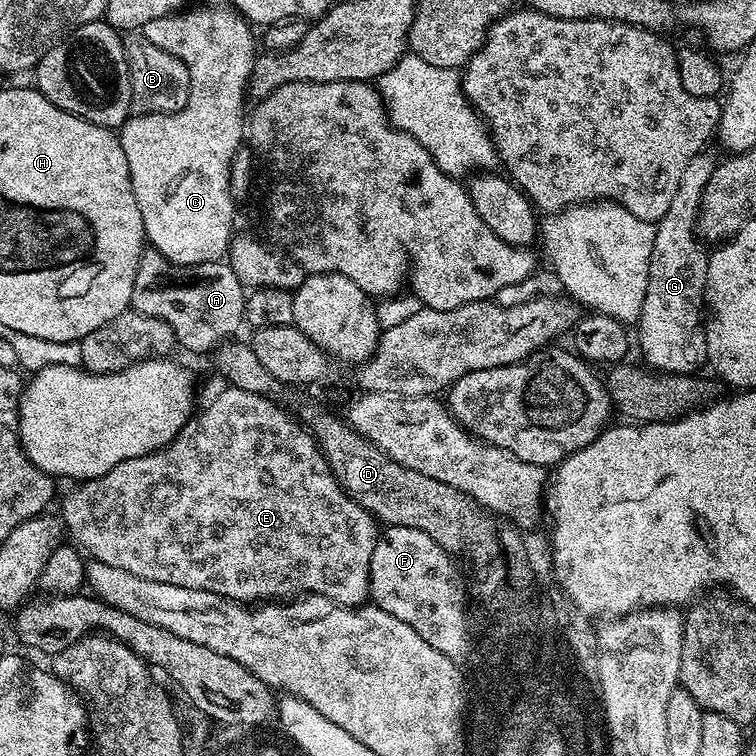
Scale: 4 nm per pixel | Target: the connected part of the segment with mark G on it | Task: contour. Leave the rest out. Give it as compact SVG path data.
M705 150L690 158L690 166L686 166L682 174L682 182L678 182L678 194L674 194L670 202L670 210L656 224L654 250L650 258L650 278L646 290L646 298L640 311L640 319L634 328L634 340L640 343L640 352L644 355L643 363L658 372L673 372L679 376L696 374L700 367L708 364L706 350L705 321L702 313L706 308L706 289L708 287L709 249L704 249L701 237L698 235L698 217L700 203L706 186L716 173L717 158L711 156L711 151Z

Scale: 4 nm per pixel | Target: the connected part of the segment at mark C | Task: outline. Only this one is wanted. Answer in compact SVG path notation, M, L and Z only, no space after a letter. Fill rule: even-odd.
M224 2L224 4L204 4L201 8L189 6L183 12L175 12L166 18L154 18L154 22L146 22L146 26L142 31L146 38L150 38L150 42L154 42L154 46L162 46L162 50L166 50L166 54L174 54L174 58L181 60L186 66L186 70L190 70L190 98L182 110L170 114L142 114L141 116L132 114L118 129L122 154L126 154L126 166L130 166L130 182L134 190L134 198L138 198L138 210L142 210L142 222L144 223L144 234L147 243L156 251L161 252L172 264L187 266L190 264L205 264L215 260L223 261L227 257L228 246L231 244L234 235L232 223L236 220L236 204L232 201L232 191L234 191L232 161L235 160L236 153L241 151L242 141L246 136L244 95L246 97L249 95L254 62L258 55L258 49L256 49L256 44L258 48L258 40L257 37L256 40L252 37L253 25L245 20L232 7L231 3Z

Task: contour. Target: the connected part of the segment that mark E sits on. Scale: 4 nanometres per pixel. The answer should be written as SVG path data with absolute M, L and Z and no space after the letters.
M231 386L225 389L225 392L218 393L205 406L204 412L197 411L165 448L145 456L123 460L106 474L77 483L73 487L76 489L64 500L62 523L67 535L73 536L71 539L91 559L106 562L106 566L118 566L122 570L130 570L130 574L138 574L138 578L146 578L150 582L166 582L170 586L210 590L214 594L225 596L227 600L235 600L249 606L257 602L287 602L309 594L325 596L335 604L344 605L345 608L363 605L370 596L368 579L370 558L374 554L378 535L377 521L358 502L348 497L348 493L340 487L340 483L328 469L326 458L316 447L316 440L312 437L312 433L287 408L281 408L276 401L250 390Z

